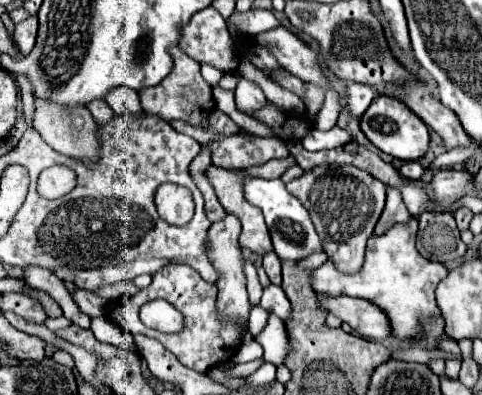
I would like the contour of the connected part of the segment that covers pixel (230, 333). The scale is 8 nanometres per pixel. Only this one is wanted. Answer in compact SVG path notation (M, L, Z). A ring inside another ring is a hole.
M166 265L152 277L152 283L146 289L116 301L116 305L110 303L108 319L114 321L122 331L130 335L146 335L160 341L168 351L172 351L180 359L182 365L198 373L206 373L214 365L228 361L242 345L242 339L238 337L238 329L234 329L234 325L226 325L226 321L218 321L218 313L214 313L214 305L216 305L216 285L202 281L202 277L188 265ZM154 299L166 299L182 313L184 328L180 332L165 334L158 333L154 329L144 329L138 311L146 301L154 301Z

